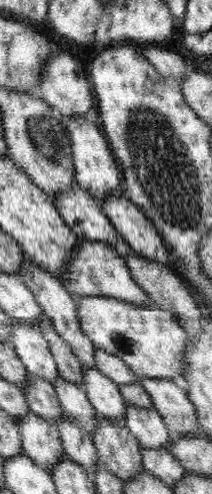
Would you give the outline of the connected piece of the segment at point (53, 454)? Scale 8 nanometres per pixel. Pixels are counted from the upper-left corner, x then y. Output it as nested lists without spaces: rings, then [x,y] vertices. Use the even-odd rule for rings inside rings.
[[[33,411],[17,420],[24,454],[30,456],[35,464],[44,468],[48,473],[55,468],[57,460],[65,455],[59,429],[54,422],[37,416]]]

